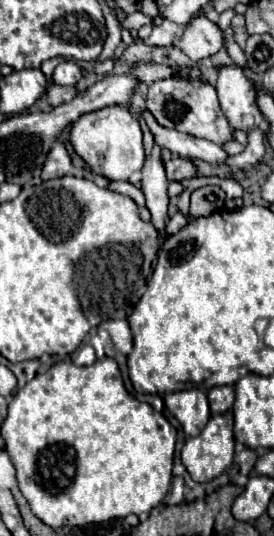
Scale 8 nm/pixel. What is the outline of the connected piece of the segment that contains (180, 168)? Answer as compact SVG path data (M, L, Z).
M174 158L172 162L166 164L166 176L168 180L184 180L184 178L192 178L196 174L196 168L190 160L186 158Z

